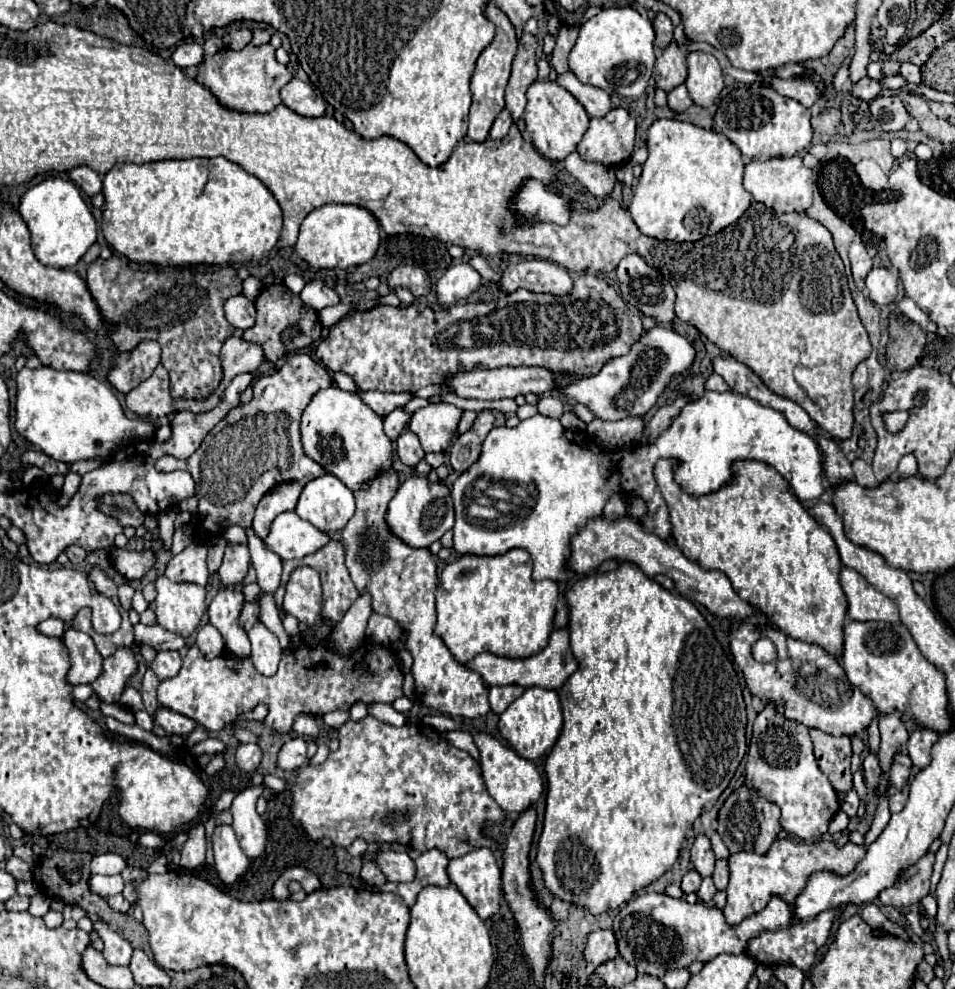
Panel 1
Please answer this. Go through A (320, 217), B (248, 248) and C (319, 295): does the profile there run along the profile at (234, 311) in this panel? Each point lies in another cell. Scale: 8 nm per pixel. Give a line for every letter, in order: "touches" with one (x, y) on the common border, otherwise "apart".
A: apart
B: apart
C: apart

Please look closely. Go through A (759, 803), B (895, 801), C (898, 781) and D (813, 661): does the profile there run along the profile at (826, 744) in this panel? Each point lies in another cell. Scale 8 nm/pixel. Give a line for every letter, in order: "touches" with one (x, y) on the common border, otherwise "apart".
A: apart
B: apart
C: apart
D: touches (829, 734)

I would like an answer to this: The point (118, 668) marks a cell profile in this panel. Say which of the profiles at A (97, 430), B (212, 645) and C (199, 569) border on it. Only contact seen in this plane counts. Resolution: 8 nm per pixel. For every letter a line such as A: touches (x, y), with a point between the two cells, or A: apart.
A: apart
B: apart
C: apart

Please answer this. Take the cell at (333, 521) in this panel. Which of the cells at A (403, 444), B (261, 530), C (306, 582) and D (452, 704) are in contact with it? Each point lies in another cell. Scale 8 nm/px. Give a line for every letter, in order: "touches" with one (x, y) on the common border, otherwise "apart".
A: apart
B: touches (299, 497)
C: apart
D: touches (354, 511)

